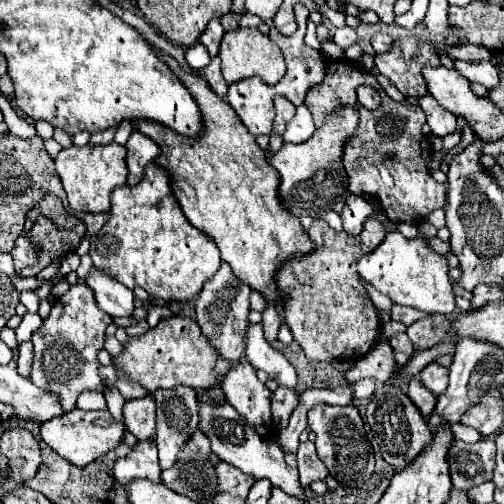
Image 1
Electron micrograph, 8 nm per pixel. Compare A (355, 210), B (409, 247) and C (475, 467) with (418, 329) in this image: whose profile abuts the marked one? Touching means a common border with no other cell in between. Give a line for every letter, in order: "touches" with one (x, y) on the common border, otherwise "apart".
A: apart
B: touches (437, 313)
C: apart

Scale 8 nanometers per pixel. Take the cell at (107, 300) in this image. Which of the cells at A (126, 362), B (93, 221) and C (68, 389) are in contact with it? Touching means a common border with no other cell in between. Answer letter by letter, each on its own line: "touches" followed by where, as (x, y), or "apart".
A: apart
B: apart
C: touches (96, 302)

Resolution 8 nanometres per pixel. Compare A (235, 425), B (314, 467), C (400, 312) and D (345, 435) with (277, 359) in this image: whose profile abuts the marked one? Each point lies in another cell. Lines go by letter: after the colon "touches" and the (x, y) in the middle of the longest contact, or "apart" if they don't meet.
A: apart
B: apart
C: apart
D: apart

